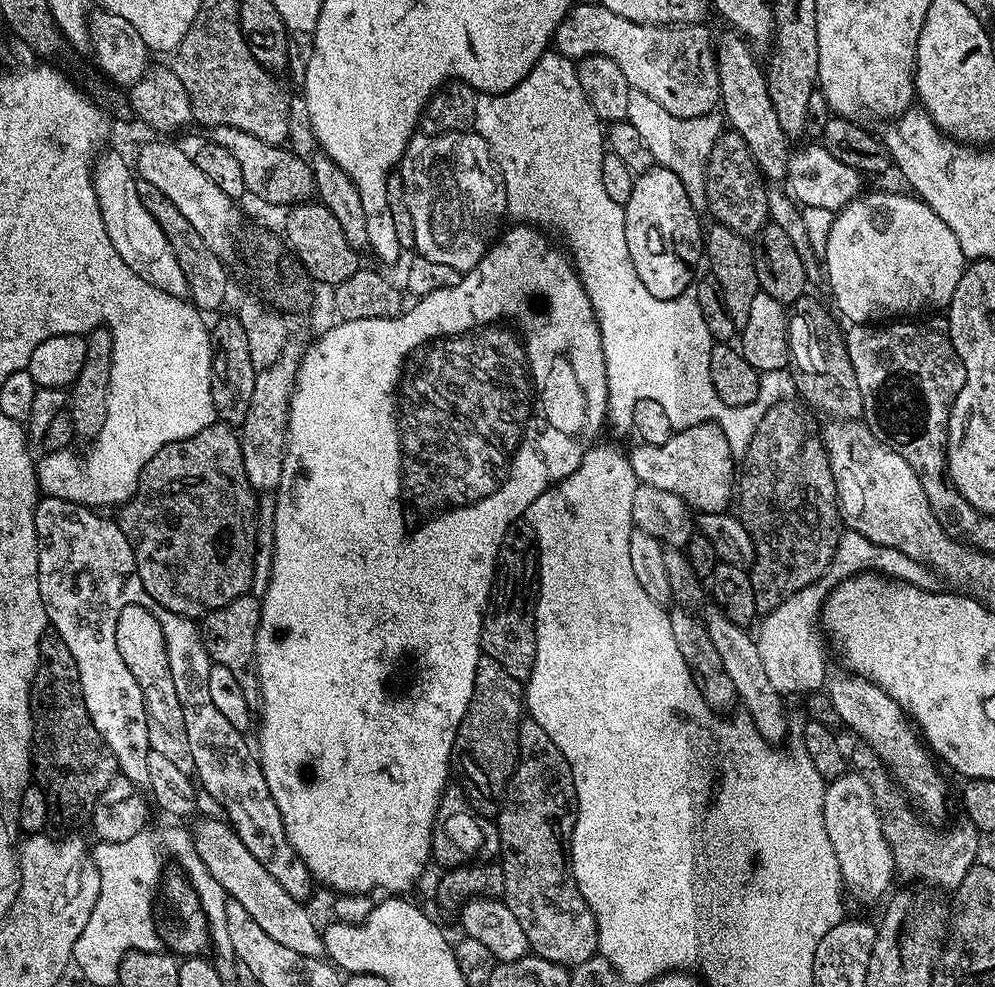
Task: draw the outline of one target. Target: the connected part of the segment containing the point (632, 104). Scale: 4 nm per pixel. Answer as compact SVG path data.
M635 90L630 94L626 102L626 114L628 124L642 134L646 146L650 146L650 154L653 161L659 167L678 174L682 186L686 188L686 194L696 209L704 210L708 207L706 198L706 174L708 173L708 159L718 142L720 133L725 131L726 124L719 111L707 112L705 116L694 118L682 118L670 114L650 94L642 94Z

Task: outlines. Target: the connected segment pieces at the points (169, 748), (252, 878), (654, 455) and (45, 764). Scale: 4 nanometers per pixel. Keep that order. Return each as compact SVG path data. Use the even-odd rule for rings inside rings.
M131 604L121 610L116 623L118 654L122 654L122 662L130 666L130 674L134 674L144 695L144 709L148 715L149 749L163 754L169 762L174 762L174 766L178 766L182 774L192 776L196 772L194 754L190 754L190 742L186 738L186 722L182 706L178 702L178 690L174 690L166 638L162 634L159 615L151 611L153 611L151 607L142 604Z
M200 818L197 821L196 828L191 829L192 840L196 844L198 858L202 858L202 866L206 866L206 870L210 870L210 874L214 874L218 886L222 886L222 890L227 892L231 899L237 900L245 908L246 914L250 914L250 918L254 918L254 922L258 922L258 926L262 926L262 930L266 930L266 934L270 934L270 938L274 938L274 942L282 942L282 946L287 946L288 949L295 950L297 954L303 956L323 957L325 951L321 929L319 927L316 929L311 914L276 881L276 876L272 873L275 871L258 858L254 858L254 854L250 854L250 850L246 850L242 838L238 838L238 834L232 829L231 824L220 818Z
M715 423L696 424L675 431L662 445L648 445L635 443L635 447L628 452L631 469L634 470L635 478L639 483L655 486L660 490L667 490L677 494L685 504L697 513L720 513L726 512L730 506L730 500L734 498L736 490L736 469L730 442L724 434L725 429Z
M48 634L40 641L40 665L32 679L28 704L32 708L30 762L35 781L46 794L51 831L75 833L91 821L102 790L110 786L120 767L102 734L94 730L94 722L86 710L74 654L70 654L70 646L66 646L58 635Z

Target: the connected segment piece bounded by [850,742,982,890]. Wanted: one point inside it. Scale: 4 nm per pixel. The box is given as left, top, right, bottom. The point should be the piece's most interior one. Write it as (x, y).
(920, 852)

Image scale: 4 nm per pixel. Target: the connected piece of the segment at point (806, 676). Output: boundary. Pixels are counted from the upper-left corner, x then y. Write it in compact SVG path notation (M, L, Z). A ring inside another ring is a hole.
M851 530L841 531L832 565L827 568L824 575L810 586L798 590L798 594L790 594L790 598L786 598L782 606L778 606L759 621L760 632L755 633L758 654L762 658L762 667L770 677L774 690L778 690L781 696L791 698L799 692L816 692L819 688L821 691L825 687L830 669L824 665L826 640L820 625L820 609L824 607L828 593L841 580L859 576L865 570L913 584L926 592L935 592L942 584L937 573L928 565L910 558L910 554L902 554L902 550L894 550L890 546L878 546L878 542L870 542L870 538L864 538L862 534Z

